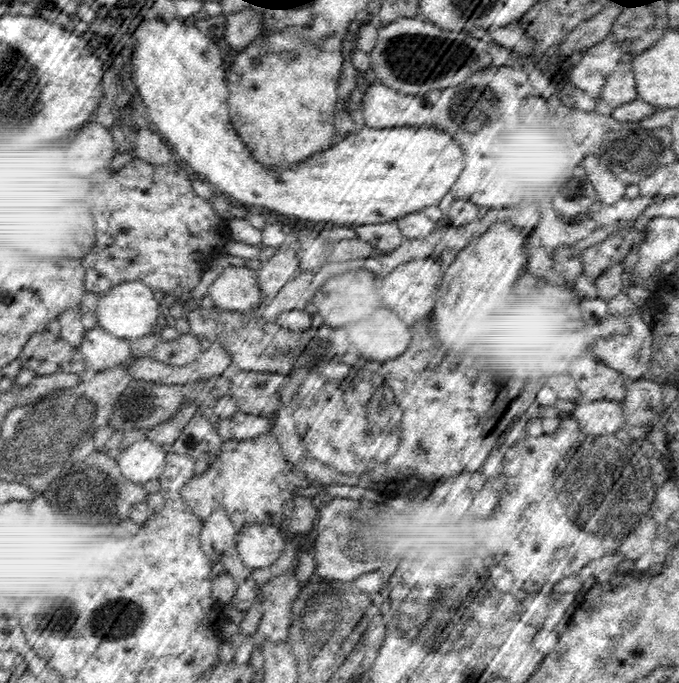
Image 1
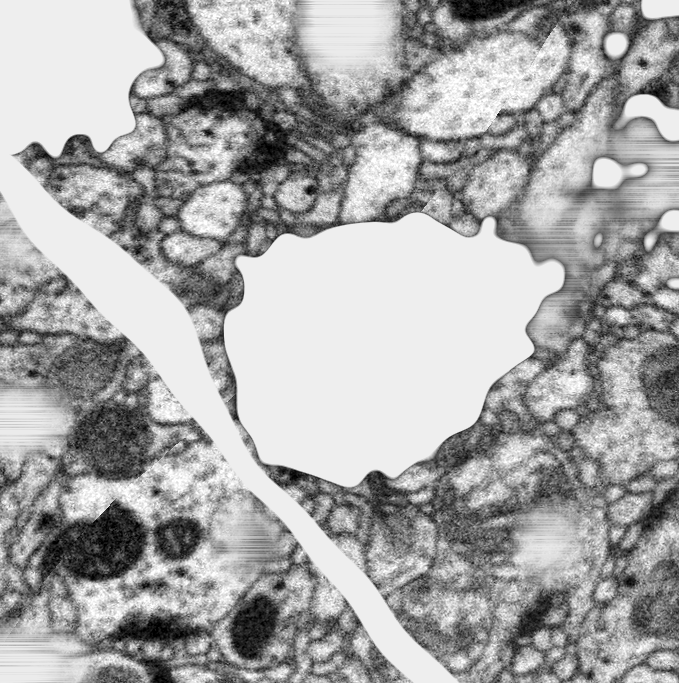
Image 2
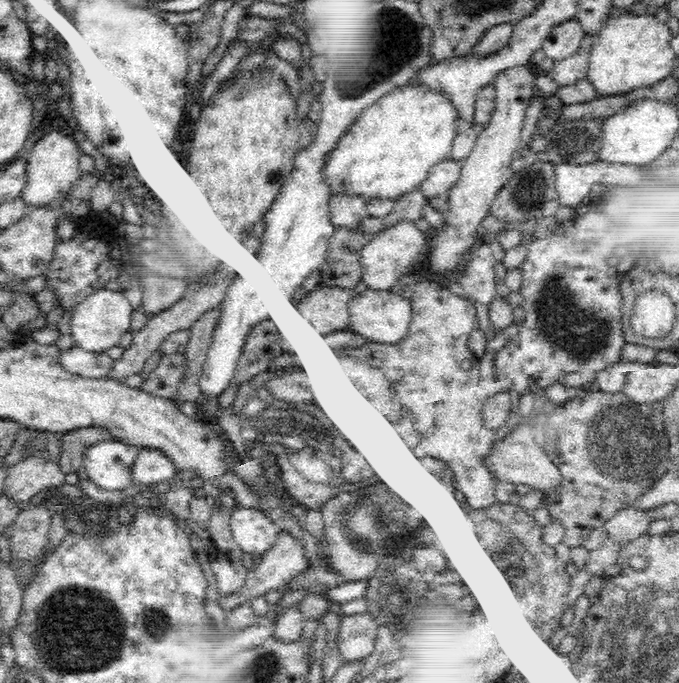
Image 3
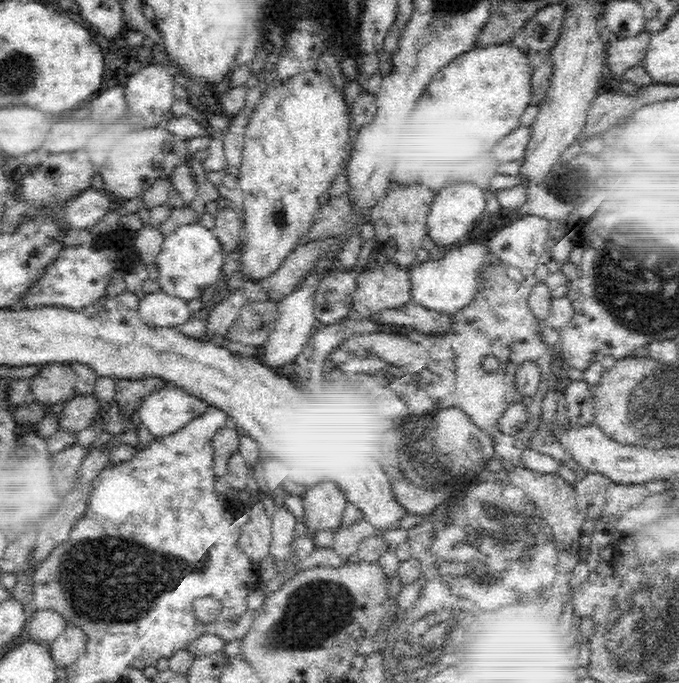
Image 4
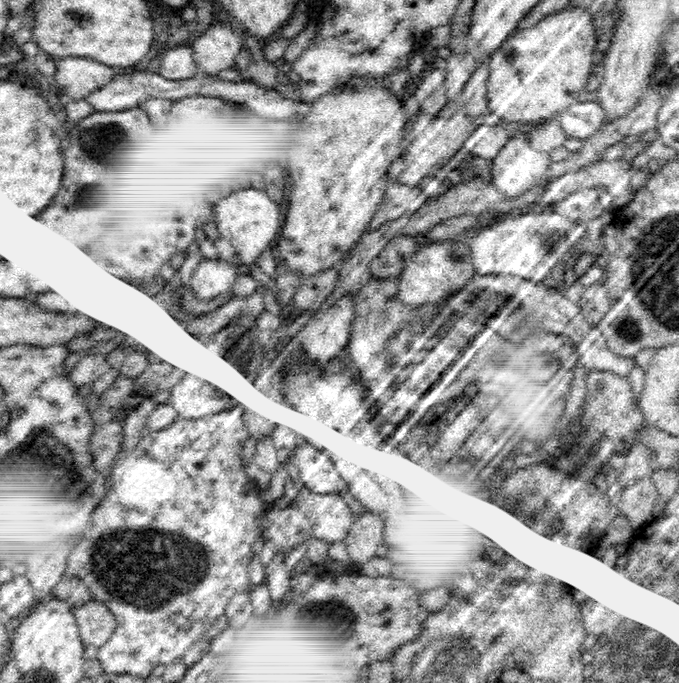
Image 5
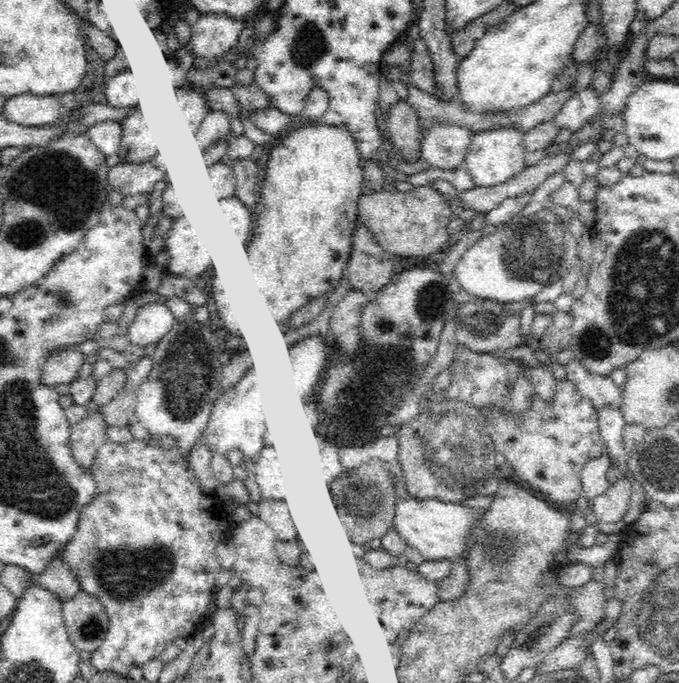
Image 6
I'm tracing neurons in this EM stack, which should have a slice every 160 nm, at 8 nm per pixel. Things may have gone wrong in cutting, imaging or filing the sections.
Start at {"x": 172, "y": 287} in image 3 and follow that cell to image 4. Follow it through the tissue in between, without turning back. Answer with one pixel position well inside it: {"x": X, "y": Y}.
{"x": 229, "y": 225}

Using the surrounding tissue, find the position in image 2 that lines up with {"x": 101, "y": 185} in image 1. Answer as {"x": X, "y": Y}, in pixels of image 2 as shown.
{"x": 160, "y": 109}

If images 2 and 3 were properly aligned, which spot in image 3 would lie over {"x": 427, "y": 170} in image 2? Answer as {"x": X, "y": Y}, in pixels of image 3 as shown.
{"x": 330, "y": 242}

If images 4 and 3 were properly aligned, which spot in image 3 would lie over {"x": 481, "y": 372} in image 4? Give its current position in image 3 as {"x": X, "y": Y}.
{"x": 453, "y": 406}

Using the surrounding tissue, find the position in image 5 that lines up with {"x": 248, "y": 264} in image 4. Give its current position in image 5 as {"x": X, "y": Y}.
{"x": 300, "y": 232}

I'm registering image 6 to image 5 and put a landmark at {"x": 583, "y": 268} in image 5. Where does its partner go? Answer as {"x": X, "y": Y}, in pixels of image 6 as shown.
{"x": 553, "y": 282}

